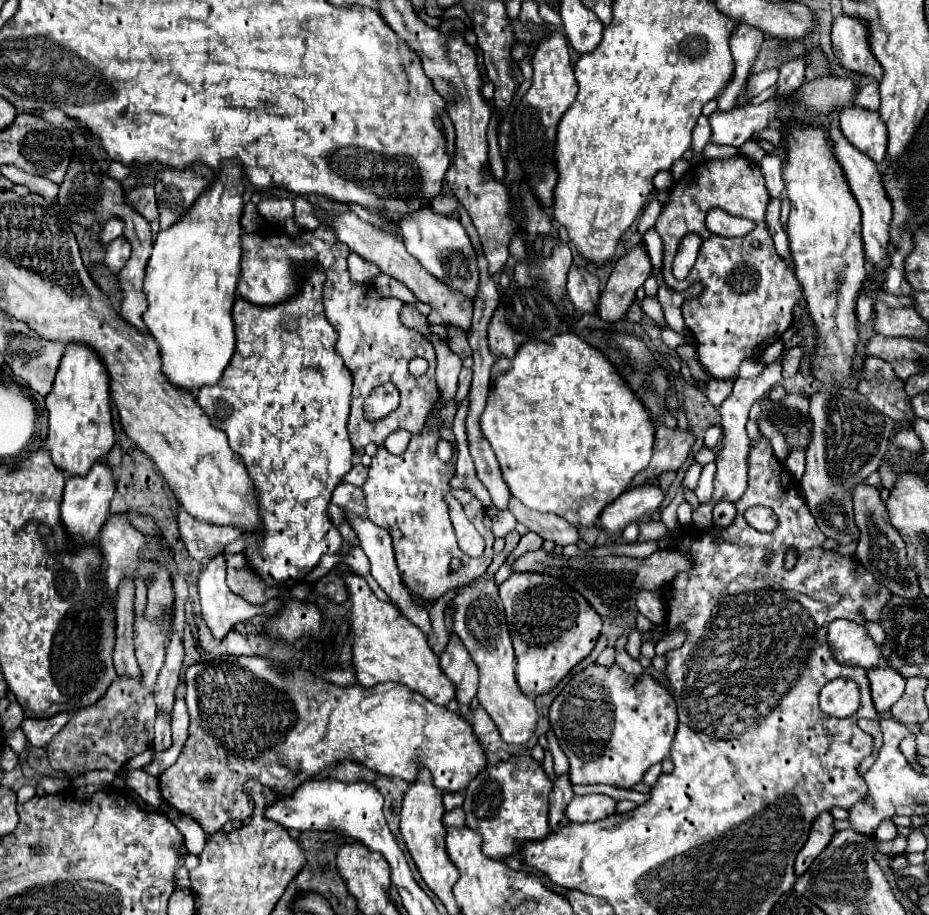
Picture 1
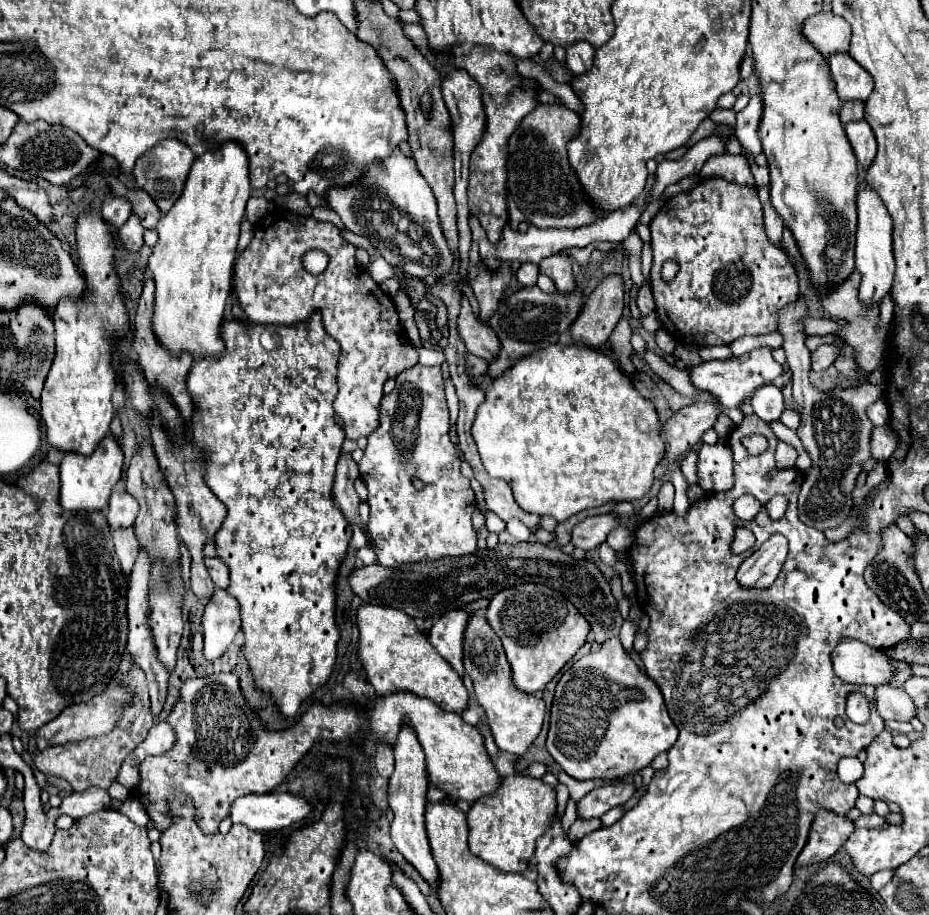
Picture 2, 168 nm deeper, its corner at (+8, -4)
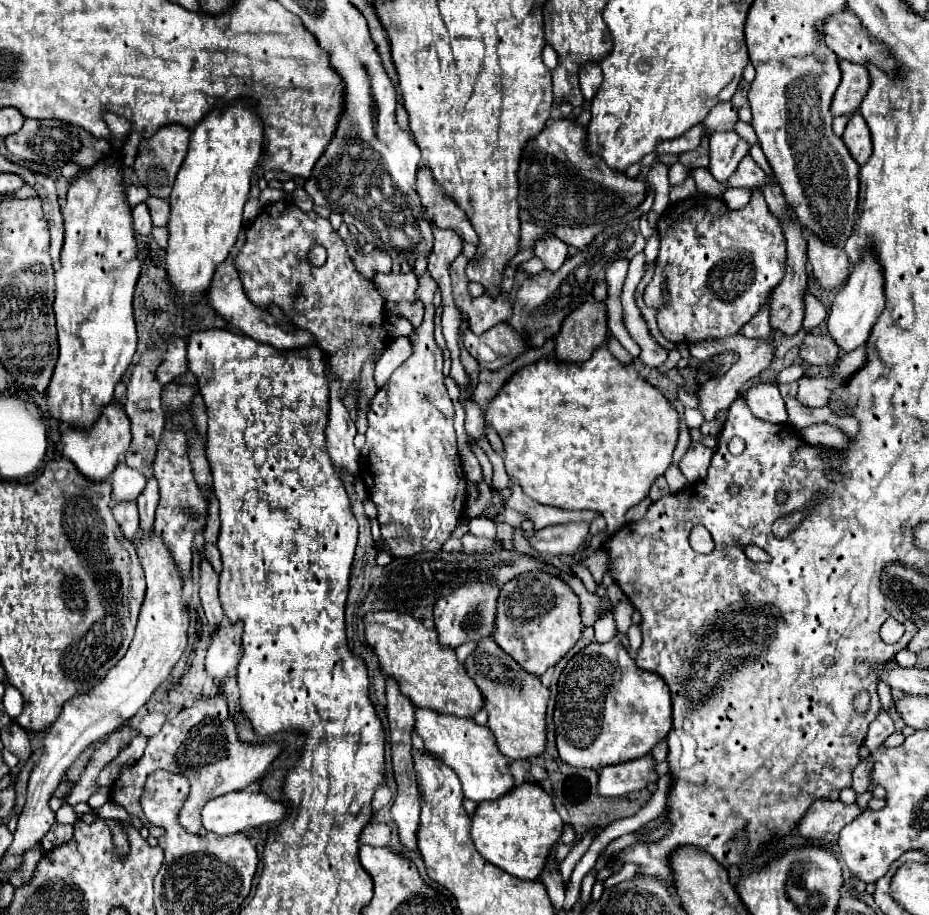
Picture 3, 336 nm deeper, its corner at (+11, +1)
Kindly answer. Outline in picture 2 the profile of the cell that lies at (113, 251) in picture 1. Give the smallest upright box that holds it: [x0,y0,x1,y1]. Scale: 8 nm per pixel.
[119,217,143,251]

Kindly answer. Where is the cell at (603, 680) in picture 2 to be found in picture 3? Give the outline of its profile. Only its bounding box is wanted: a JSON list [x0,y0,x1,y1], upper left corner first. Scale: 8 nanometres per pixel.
[554,638,672,770]

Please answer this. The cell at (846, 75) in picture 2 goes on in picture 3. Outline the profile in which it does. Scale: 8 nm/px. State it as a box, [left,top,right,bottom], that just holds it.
[832,60,870,116]

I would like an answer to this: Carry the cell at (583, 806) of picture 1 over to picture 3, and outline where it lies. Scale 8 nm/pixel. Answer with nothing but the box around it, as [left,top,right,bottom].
[598,754,658,796]

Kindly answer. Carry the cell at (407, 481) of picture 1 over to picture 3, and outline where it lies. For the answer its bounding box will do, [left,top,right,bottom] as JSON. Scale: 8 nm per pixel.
[360,272,466,558]

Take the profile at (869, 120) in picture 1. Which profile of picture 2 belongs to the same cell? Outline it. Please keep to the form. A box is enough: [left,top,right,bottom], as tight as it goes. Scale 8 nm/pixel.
[845,121,877,179]

